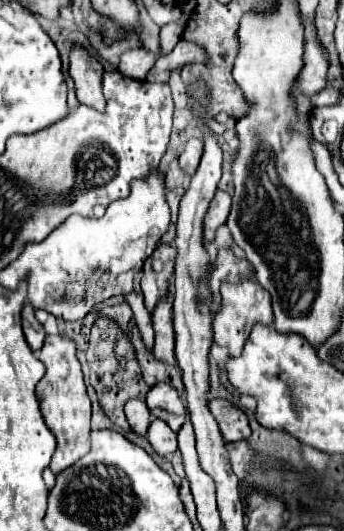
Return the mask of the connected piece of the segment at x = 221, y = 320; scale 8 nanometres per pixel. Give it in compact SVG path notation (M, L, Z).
M249 279L245 283L233 285L233 283L223 283L221 285L221 309L213 317L213 333L215 333L215 343L221 347L227 347L233 357L241 355L245 339L249 337L249 331L261 323L261 325L271 325L273 323L273 313L271 313L271 297L269 293L255 281Z

